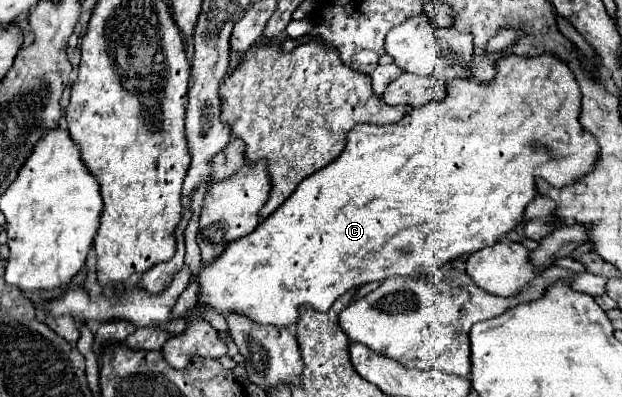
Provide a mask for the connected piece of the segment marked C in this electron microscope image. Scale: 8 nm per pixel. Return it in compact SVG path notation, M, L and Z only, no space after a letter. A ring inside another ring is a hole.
M546 54L534 56L534 58L504 56L504 58L498 60L496 78L488 86L480 84L476 80L468 80L468 78L464 78L464 80L454 78L454 80L448 82L446 98L442 98L438 102L424 104L422 108L414 108L410 114L406 114L396 124L386 124L386 126L380 126L380 124L356 124L350 130L350 134L348 134L348 142L346 142L344 152L334 162L330 162L324 170L318 170L318 172L310 174L310 178L306 178L294 190L294 194L276 212L272 212L266 220L262 220L254 232L250 232L244 238L232 240L228 244L228 248L220 256L216 256L210 264L202 264L196 276L184 264L184 268L172 278L172 282L158 294L146 292L144 288L132 288L132 290L122 290L118 296L112 296L112 298L98 296L96 300L92 300L90 294L84 290L84 286L78 284L78 286L70 286L62 296L42 302L40 308L44 312L48 312L50 316L70 314L78 324L82 324L82 322L86 324L90 320L100 320L100 322L126 320L126 322L132 322L136 328L160 328L160 330L170 332L172 336L182 334L186 330L186 326L188 326L188 318L200 316L204 306L212 308L214 312L218 312L222 316L228 314L228 312L234 312L234 314L248 316L252 322L258 322L258 324L270 324L270 326L278 326L278 328L288 328L288 326L292 326L298 320L298 308L302 304L312 304L318 312L326 312L338 296L342 296L344 292L348 292L352 288L364 286L368 282L382 282L382 280L386 280L390 276L410 276L410 278L430 276L432 270L442 268L442 266L454 262L456 258L468 256L468 254L472 254L472 252L476 252L476 250L480 250L484 246L490 246L500 236L504 236L510 230L514 230L522 222L522 218L524 218L524 208L536 196L536 178L538 176L548 180L552 186L562 188L566 184L572 184L574 180L578 180L584 174L588 174L594 168L594 164L598 160L598 142L578 122L578 114L580 114L580 110L578 110L580 96L578 94L580 94L580 90L576 88L576 80L570 74L570 68L564 62L560 62L556 56L546 56ZM190 280L196 280L196 284L198 284L198 302L196 302L196 306L200 310L196 306L192 306L190 310L186 310L186 314L174 316L172 308L174 308L178 296L188 288Z

